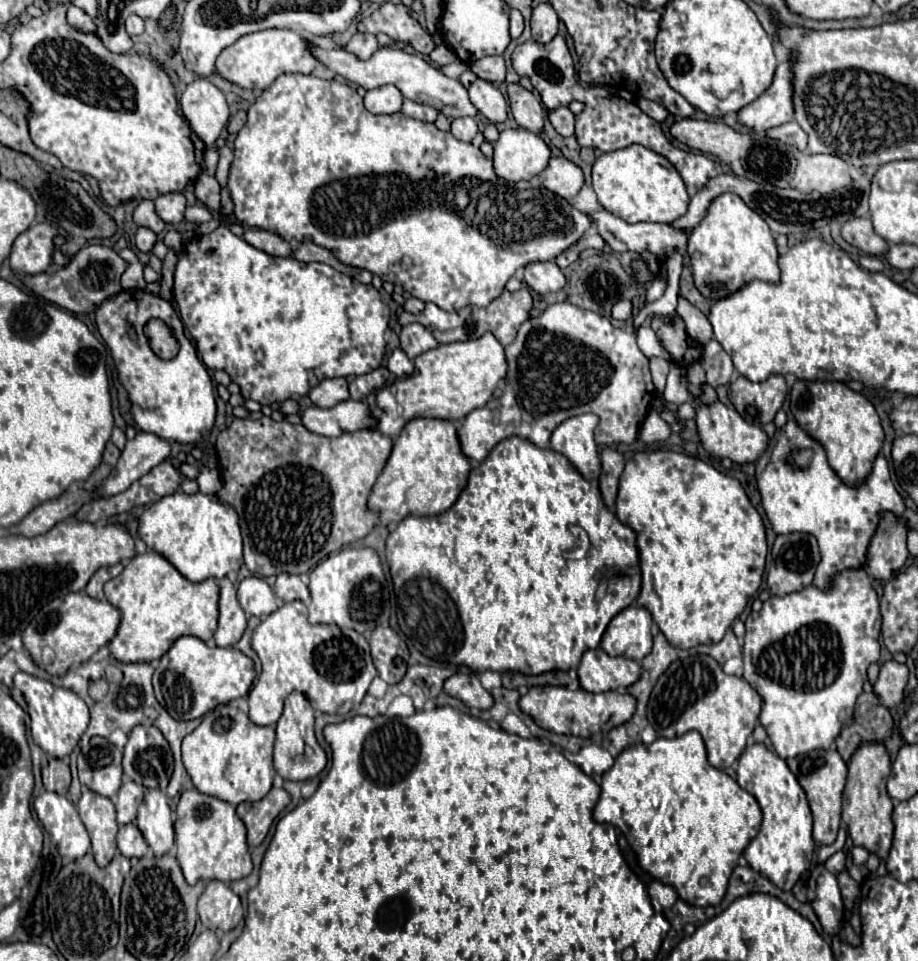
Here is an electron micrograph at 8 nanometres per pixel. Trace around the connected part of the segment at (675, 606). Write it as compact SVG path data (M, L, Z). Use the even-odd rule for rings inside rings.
M673 451L635 453L621 475L617 495L617 519L637 533L637 547L643 571L637 605L649 609L653 621L673 647L691 649L719 643L731 623L743 613L751 595L761 587L767 533L761 515L751 505L735 477L719 473L701 459Z

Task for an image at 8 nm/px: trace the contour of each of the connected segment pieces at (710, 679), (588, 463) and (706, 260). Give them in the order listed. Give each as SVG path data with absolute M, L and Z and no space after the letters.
M693 655L687 659L673 661L671 667L659 677L649 699L649 707L647 707L647 719L661 737L683 735L691 729L699 731L707 747L709 763L717 769L727 769L739 759L739 755L747 747L747 739L753 733L759 713L761 713L761 695L757 695L757 691L753 691L753 687L749 687L745 679L723 673L721 665L709 655Z
M593 413L577 415L563 421L551 435L551 449L565 455L593 485L597 485L601 475L601 459L593 437L597 423L599 419Z
M733 193L713 199L705 219L689 233L687 253L691 257L695 285L711 303L731 295L753 279L779 283L779 255L769 225L753 209L749 209L739 195Z

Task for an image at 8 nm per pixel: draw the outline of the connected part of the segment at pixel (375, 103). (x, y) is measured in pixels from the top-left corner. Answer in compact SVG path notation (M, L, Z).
M383 85L377 89L367 91L365 95L365 107L371 113L397 113L401 111L403 95L395 85Z

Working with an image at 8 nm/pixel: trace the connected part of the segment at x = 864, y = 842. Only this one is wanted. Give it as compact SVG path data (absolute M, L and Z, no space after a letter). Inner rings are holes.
M865 741L851 755L847 785L843 793L843 821L849 827L853 843L865 847L871 853L877 853L879 857L887 857L893 841L893 821L891 821L893 803L885 789L889 773L891 773L891 759L885 745L881 741L873 743Z

